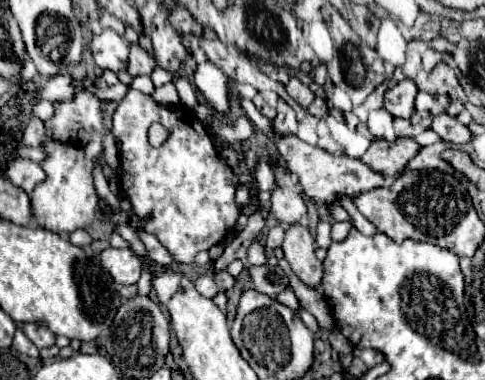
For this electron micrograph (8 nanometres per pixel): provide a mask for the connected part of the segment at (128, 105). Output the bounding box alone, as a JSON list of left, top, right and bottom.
[113,89,239,263]

